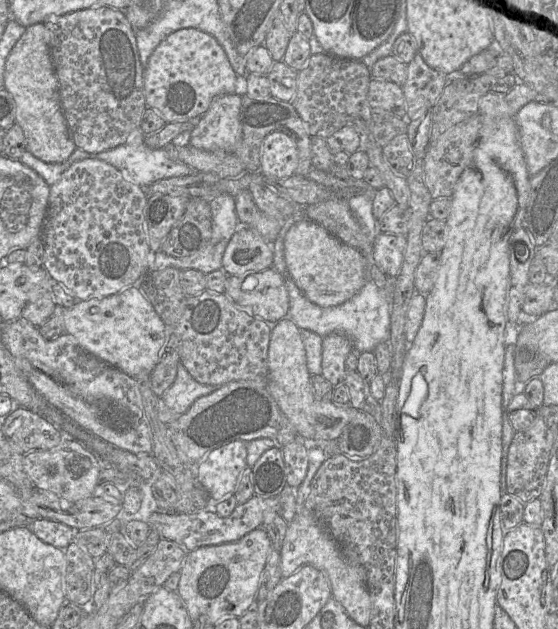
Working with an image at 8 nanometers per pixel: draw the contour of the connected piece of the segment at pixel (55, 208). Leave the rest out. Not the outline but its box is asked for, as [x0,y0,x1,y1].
[41,158,151,301]

